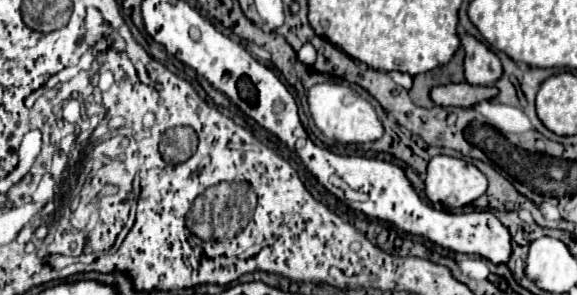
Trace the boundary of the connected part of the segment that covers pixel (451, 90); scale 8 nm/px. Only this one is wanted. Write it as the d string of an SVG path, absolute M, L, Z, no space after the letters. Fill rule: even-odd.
M450 82L446 86L434 86L434 90L430 90L430 98L434 104L442 104L442 106L462 106L462 108L470 108L480 100L488 100L494 98L498 94L496 86L474 86L468 82Z

